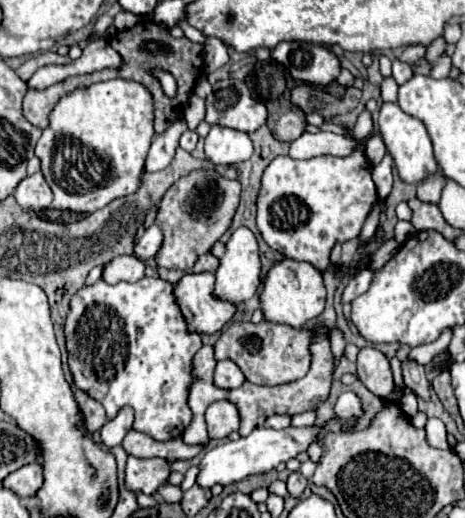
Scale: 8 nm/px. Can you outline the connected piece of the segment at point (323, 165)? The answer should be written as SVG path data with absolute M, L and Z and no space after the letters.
M361 151L345 159L331 157L331 155L313 157L307 161L297 161L291 157L277 157L265 169L261 185L263 185L261 195L257 199L257 227L261 231L263 241L271 249L285 253L285 257L295 259L295 261L307 261L319 271L327 269L329 253L337 241L343 243L361 233L361 227L371 211L371 205L377 201L375 183L371 179L371 167Z

